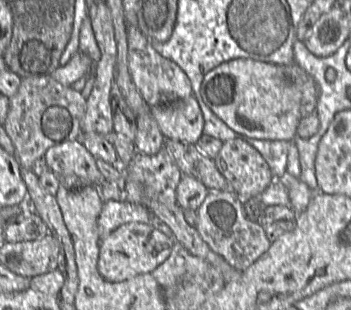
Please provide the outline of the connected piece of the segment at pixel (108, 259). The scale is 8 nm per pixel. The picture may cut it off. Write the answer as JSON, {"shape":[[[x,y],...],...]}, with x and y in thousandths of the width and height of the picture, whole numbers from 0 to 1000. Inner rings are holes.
{"shape":[[[368,716],[325,739],[285,777],[276,865],[296,903],[348,910],[396,884],[430,881],[487,816],[496,768],[476,761],[430,726]]]}

